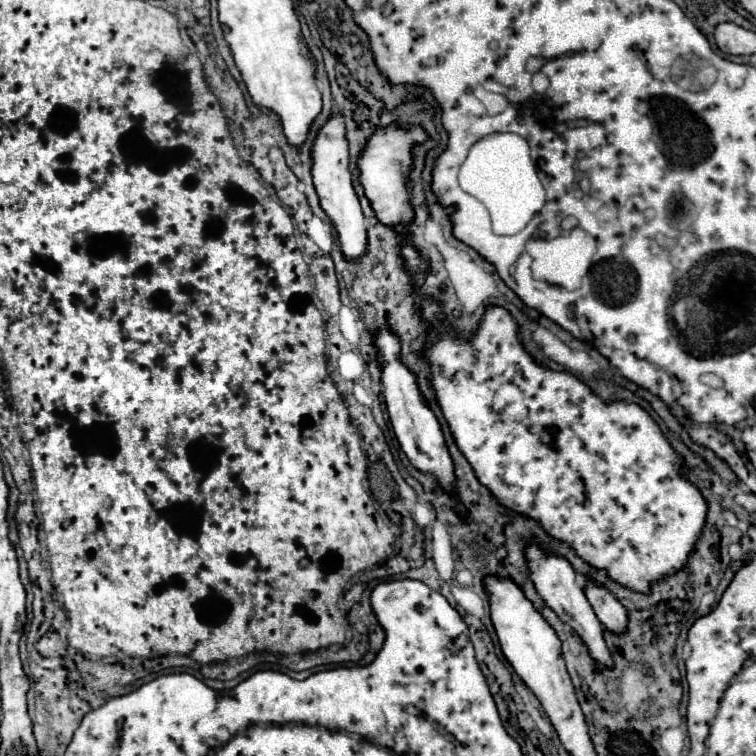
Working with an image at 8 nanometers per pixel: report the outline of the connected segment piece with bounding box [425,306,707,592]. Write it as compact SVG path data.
M499 306L487 308L485 318L481 322L481 328L477 330L477 334L473 336L471 342L457 340L447 330L443 330L443 332L439 332L435 344L427 350L425 356L429 358L431 368L433 368L431 384L433 384L433 390L437 392L437 402L441 404L443 416L453 432L453 438L455 438L459 450L469 460L469 464L473 464L473 470L477 472L477 478L481 480L481 484L485 484L497 496L497 500L501 504L505 504L507 508L511 508L523 516L531 516L531 518L539 520L541 526L547 530L547 534L551 534L563 542L569 542L585 562L589 562L595 568L605 568L613 580L617 580L619 584L625 584L627 588L633 588L637 592L647 592L649 584L653 580L659 580L661 576L667 576L669 572L677 572L677 568L681 568L681 564L685 564L689 552L693 550L693 540L697 540L697 536L701 534L707 504L705 504L703 496L699 494L699 490L691 482L687 482L679 476L679 464L681 464L679 454L675 454L675 450L669 446L667 438L663 436L663 432L655 424L655 420L641 406L627 404L627 402L607 404L599 396L595 396L575 376L571 376L567 372L553 372L553 370L537 366L533 362L533 358L523 350L523 346L517 338L515 320L511 318L511 314L507 310L503 310Z

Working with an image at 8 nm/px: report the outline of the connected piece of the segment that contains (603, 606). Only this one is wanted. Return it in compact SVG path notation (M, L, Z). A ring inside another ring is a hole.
M587 578L585 596L605 628L609 628L613 632L621 632L621 628L625 628L627 612L621 606L621 602L607 588L603 588L597 582L593 582L591 578Z

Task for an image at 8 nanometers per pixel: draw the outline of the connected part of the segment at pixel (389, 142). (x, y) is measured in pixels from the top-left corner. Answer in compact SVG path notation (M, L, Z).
M389 126L385 130L375 130L359 160L359 178L377 218L383 224L393 226L397 232L401 232L403 226L413 220L413 208L409 204L409 190L405 186L405 180L407 172L411 170L411 146L423 142L425 138L427 134L423 128L401 130L397 126Z

